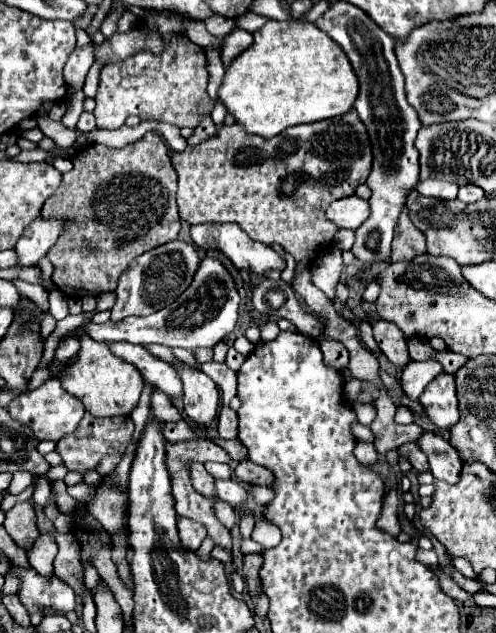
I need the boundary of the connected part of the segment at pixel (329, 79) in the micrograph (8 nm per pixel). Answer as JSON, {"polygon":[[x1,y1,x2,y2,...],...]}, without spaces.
{"polygon":[[267,21,259,31,253,33,253,45,245,49,231,67,225,69,225,79,219,89,219,101,225,103,227,111,235,115,249,133,263,139,271,139,285,131,291,125,323,121,331,117,345,115,353,109,353,103,359,95,359,81,347,59,345,51,315,23,309,21]]}

